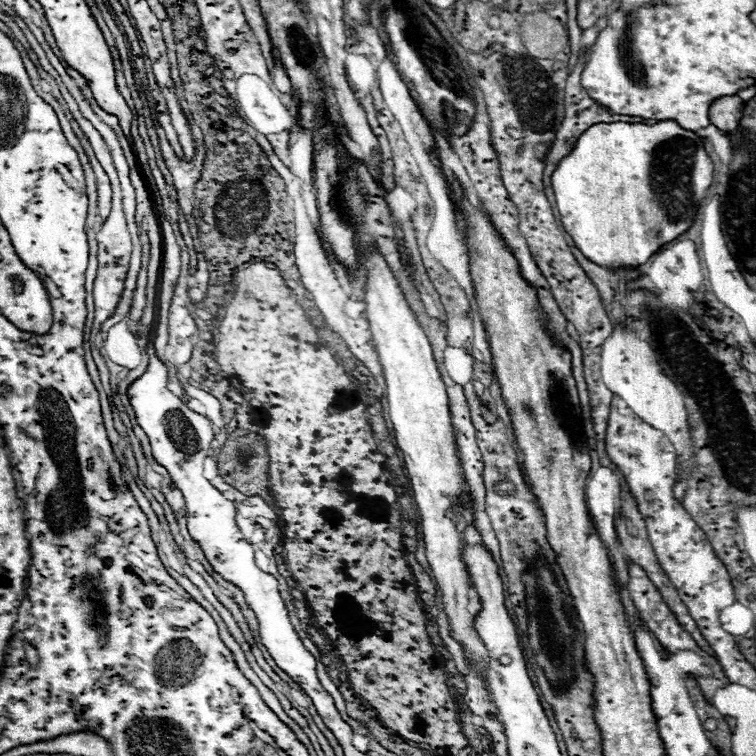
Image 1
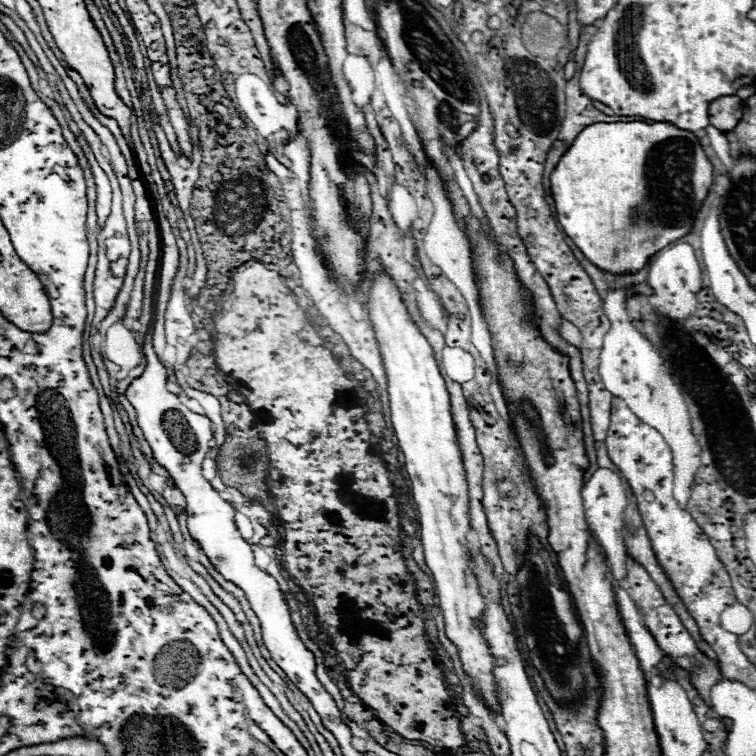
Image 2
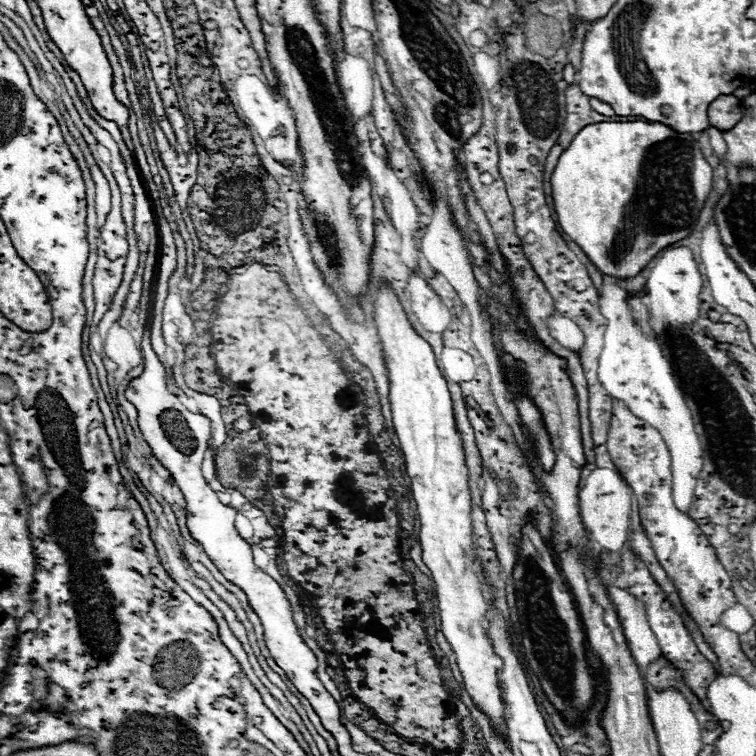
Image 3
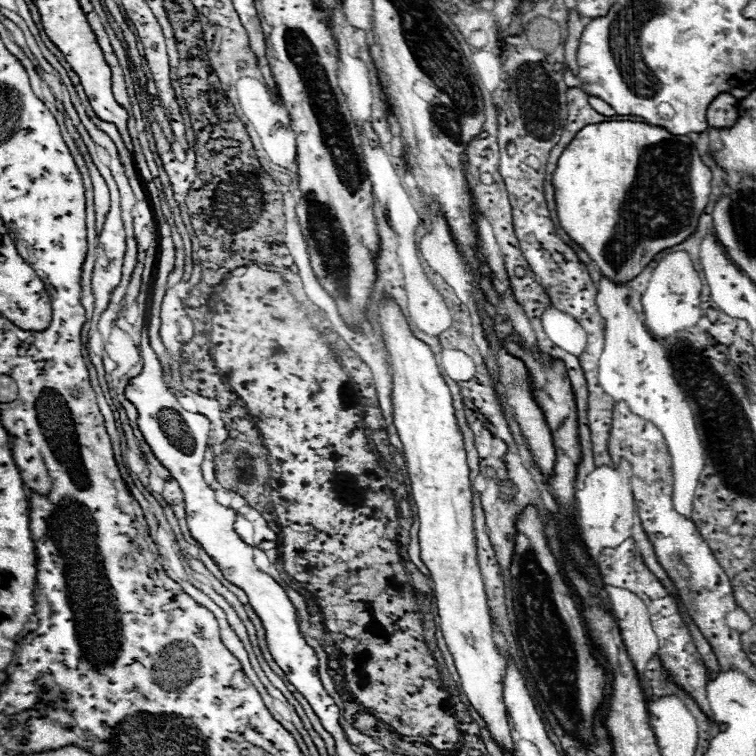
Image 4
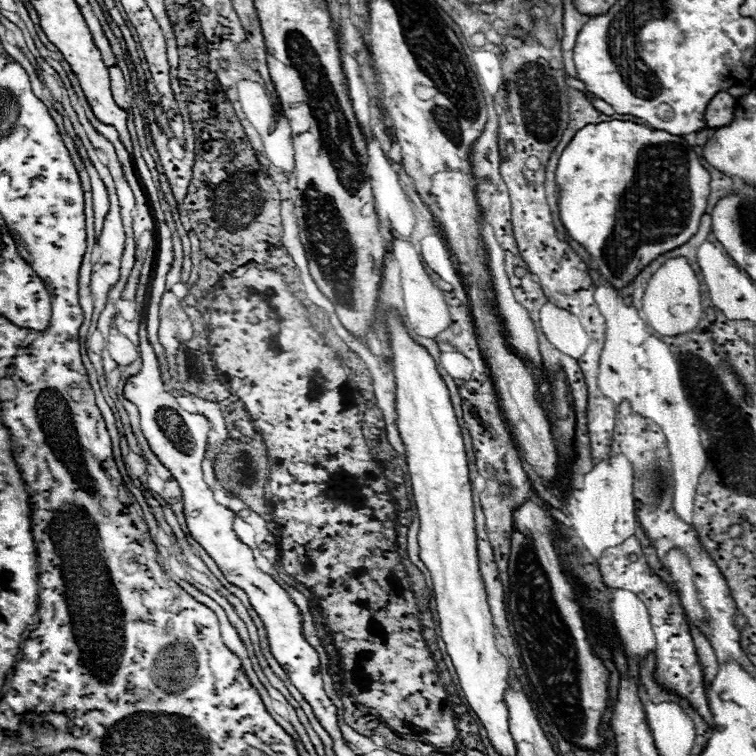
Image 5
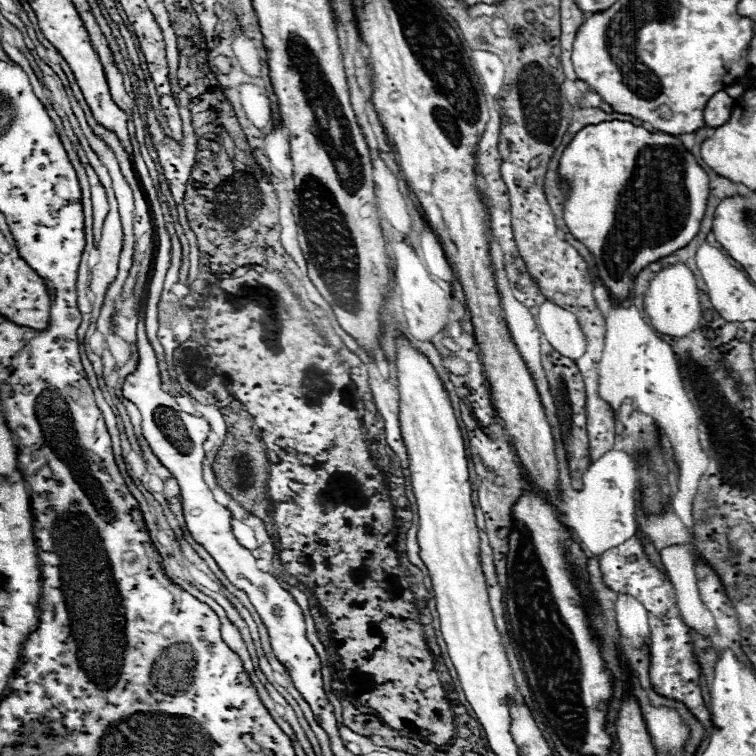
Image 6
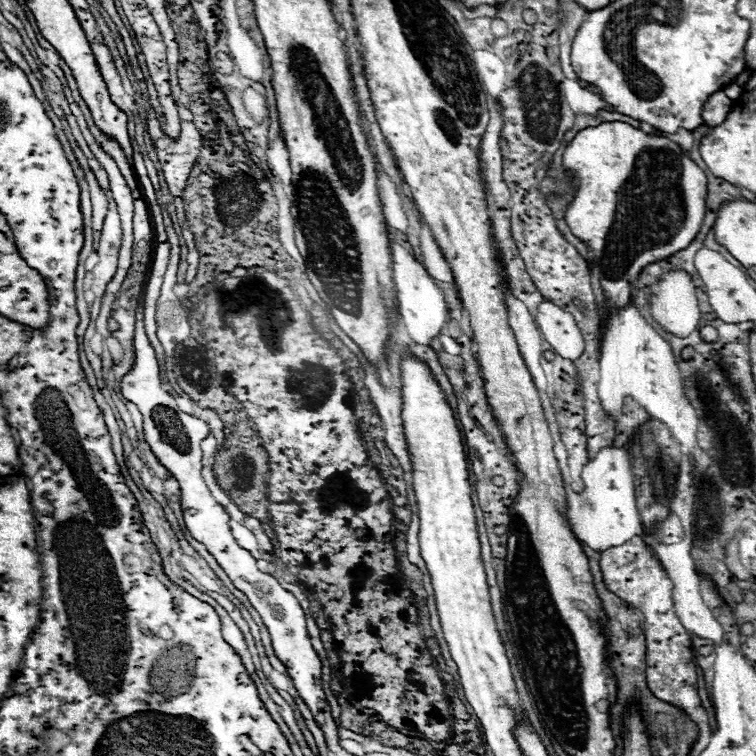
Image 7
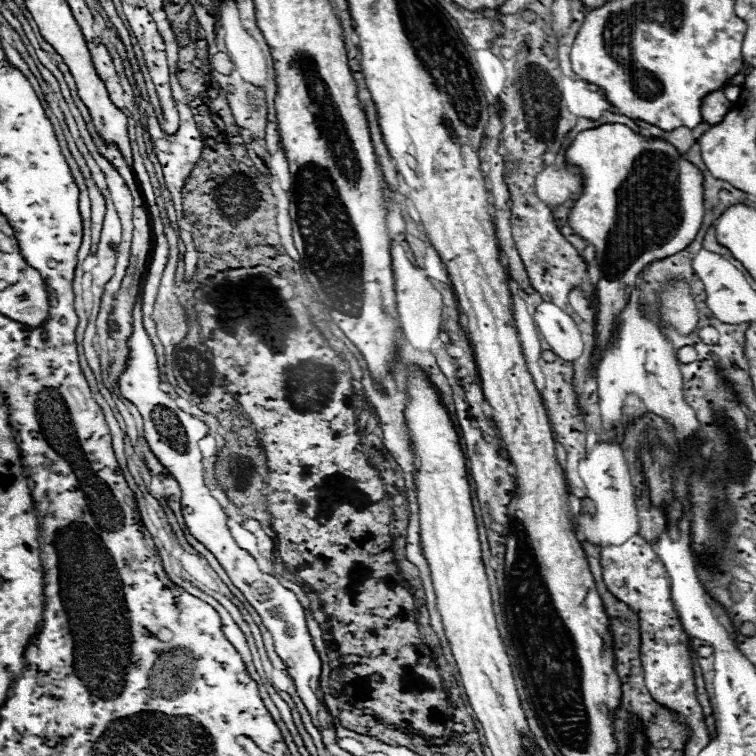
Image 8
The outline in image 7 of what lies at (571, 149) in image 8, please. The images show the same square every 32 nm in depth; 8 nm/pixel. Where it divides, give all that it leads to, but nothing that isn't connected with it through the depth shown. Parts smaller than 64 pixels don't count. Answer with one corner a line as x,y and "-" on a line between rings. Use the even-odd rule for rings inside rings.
602,122
580,130
564,150
562,168
578,182
564,220
570,232
594,252
608,310
624,308
630,300
632,282
642,268
654,260
672,256
696,238
706,212
708,178
676,142
664,134
646,134
642,128
634,128
626,122

